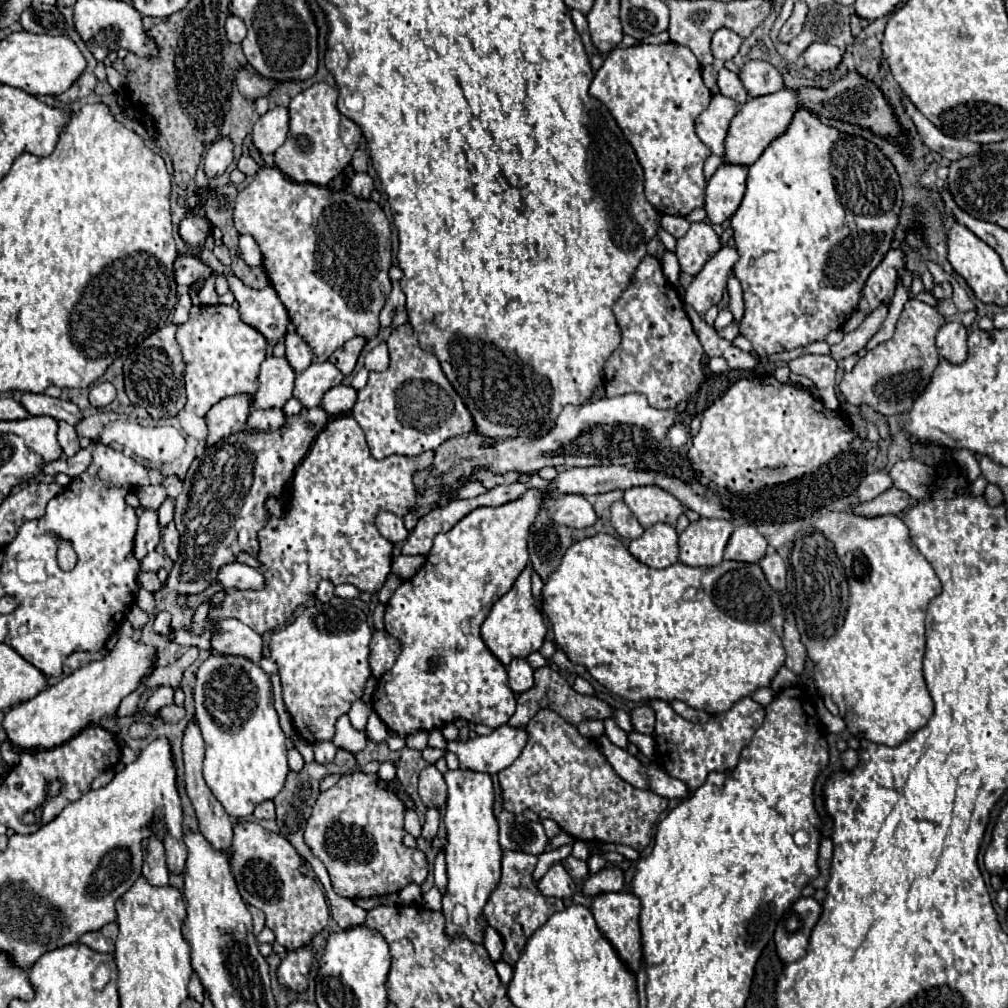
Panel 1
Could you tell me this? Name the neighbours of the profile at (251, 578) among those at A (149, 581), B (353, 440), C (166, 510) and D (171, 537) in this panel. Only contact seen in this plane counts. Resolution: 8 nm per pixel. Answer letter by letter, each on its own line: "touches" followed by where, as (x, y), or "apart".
A: apart
B: touches (258, 590)
C: apart
D: apart

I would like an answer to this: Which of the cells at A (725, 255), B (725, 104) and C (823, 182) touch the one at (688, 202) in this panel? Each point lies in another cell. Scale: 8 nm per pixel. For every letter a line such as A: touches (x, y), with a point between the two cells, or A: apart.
A: apart
B: touches (694, 127)
C: apart

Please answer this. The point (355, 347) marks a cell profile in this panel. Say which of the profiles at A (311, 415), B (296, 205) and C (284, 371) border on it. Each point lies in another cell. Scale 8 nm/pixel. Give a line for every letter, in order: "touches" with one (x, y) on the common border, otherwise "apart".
A: apart
B: touches (346, 342)
C: apart

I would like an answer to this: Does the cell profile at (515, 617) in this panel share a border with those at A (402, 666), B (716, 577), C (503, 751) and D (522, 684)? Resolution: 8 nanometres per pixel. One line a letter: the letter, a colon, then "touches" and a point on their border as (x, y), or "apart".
A: touches (486, 618)
B: touches (543, 618)
C: apart
D: touches (514, 658)

